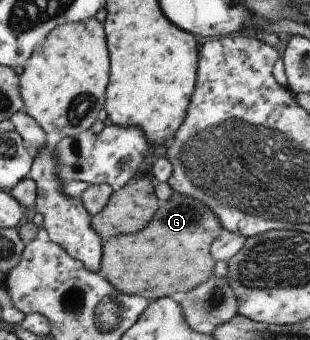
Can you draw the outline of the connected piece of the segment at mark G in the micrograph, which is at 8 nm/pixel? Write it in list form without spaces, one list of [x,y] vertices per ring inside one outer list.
[[[173,194],[143,229],[105,242],[101,274],[121,292],[144,299],[187,293],[212,276],[210,244],[221,230],[213,211],[185,195]]]

